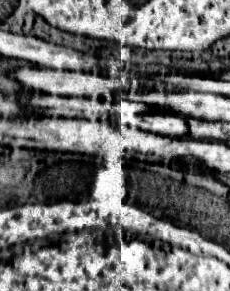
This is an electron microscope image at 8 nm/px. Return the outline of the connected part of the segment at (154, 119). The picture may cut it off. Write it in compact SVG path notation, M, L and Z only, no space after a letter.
M143 114L141 130L153 132L153 134L165 134L171 138L189 136L187 120L183 120L183 116L177 116L177 114Z

